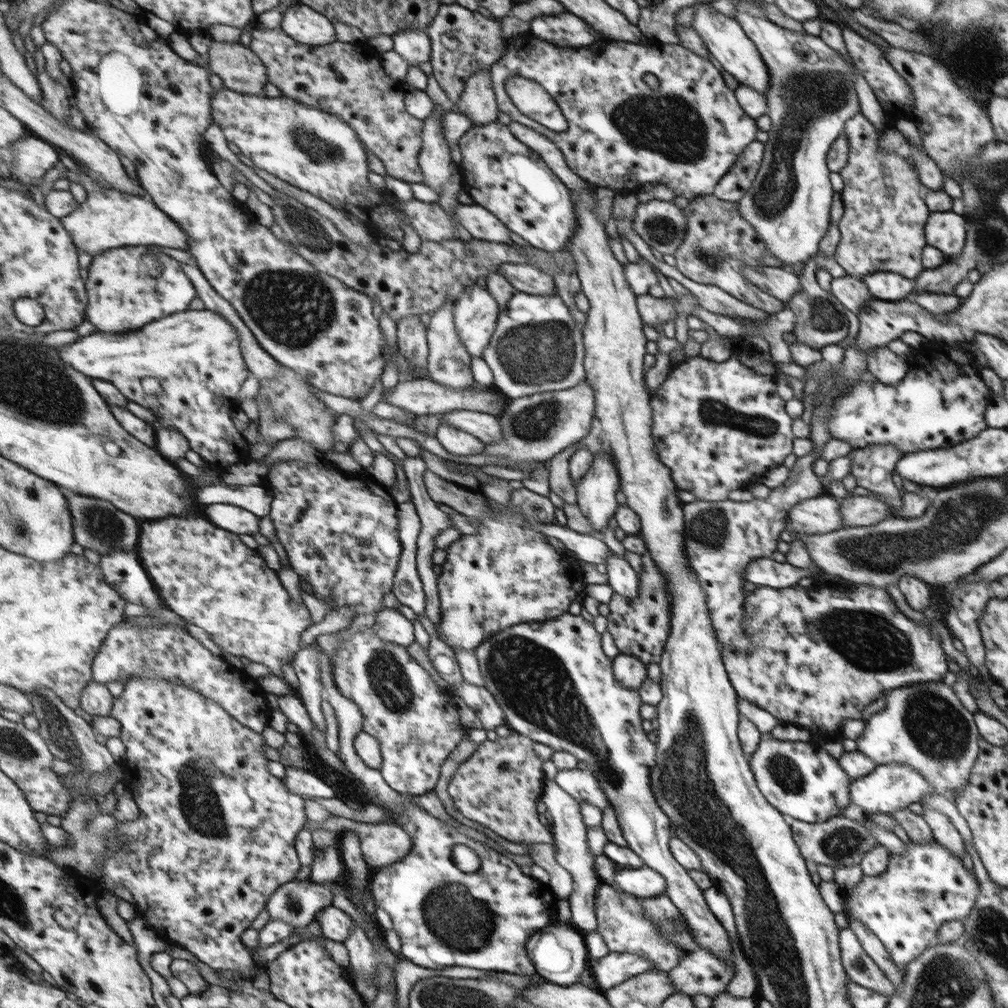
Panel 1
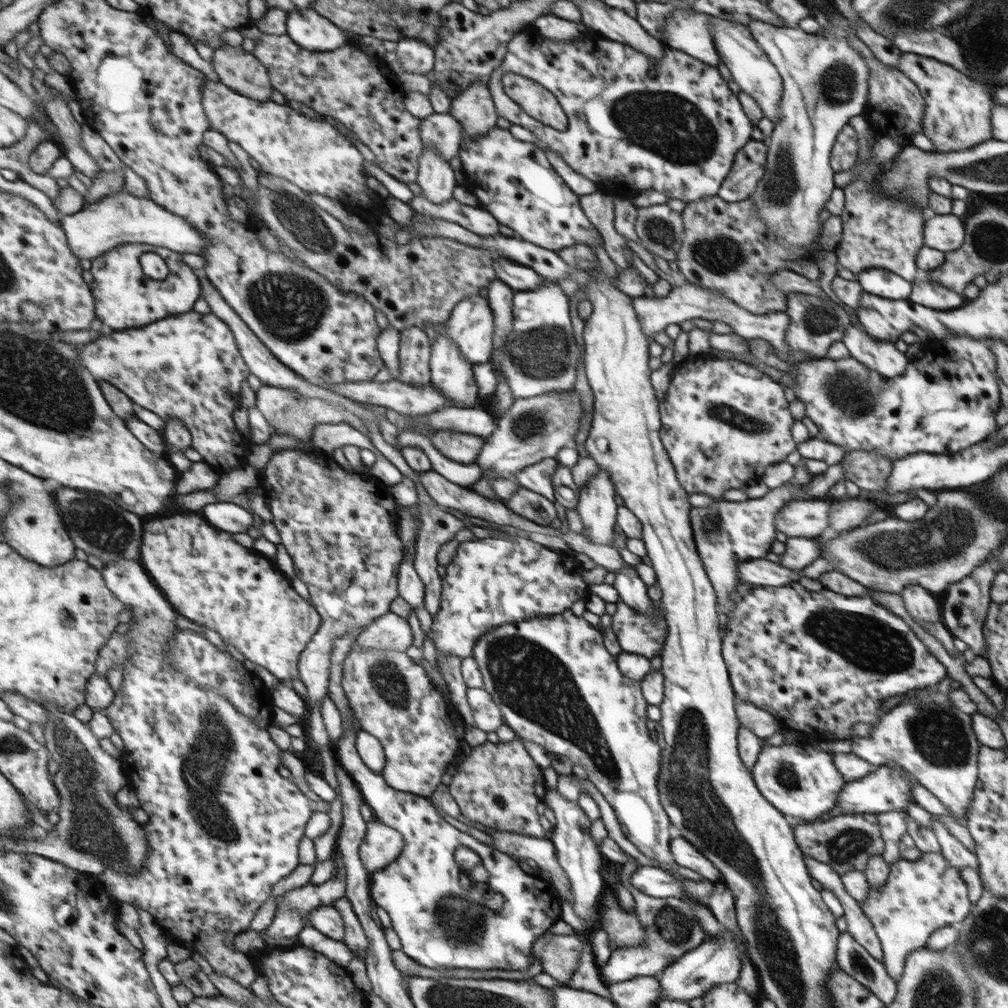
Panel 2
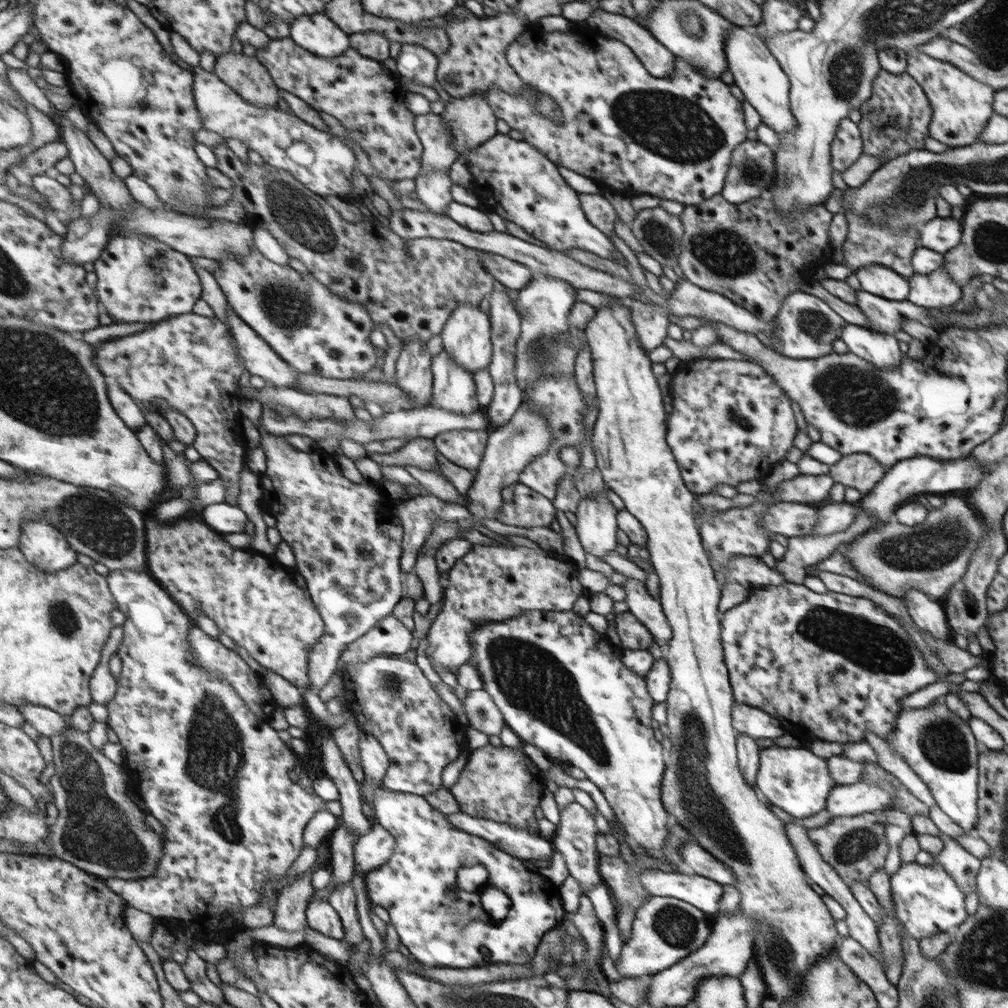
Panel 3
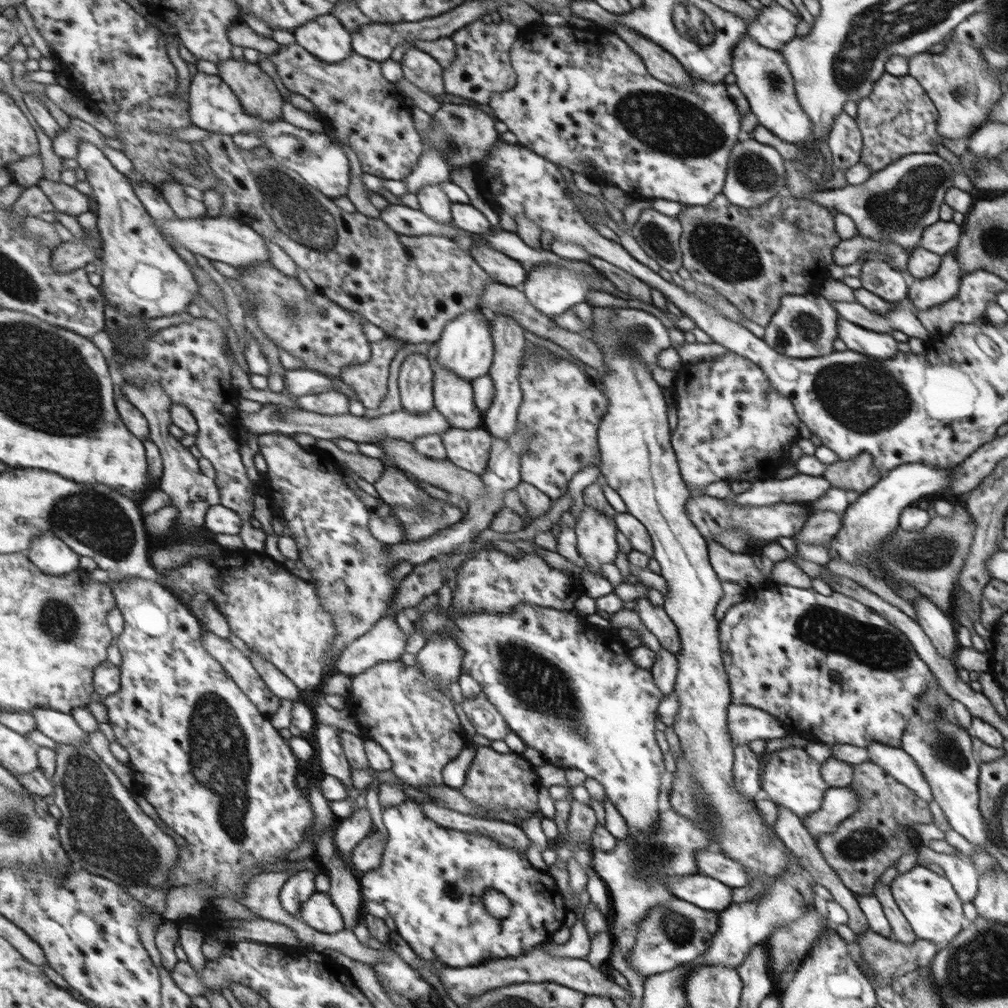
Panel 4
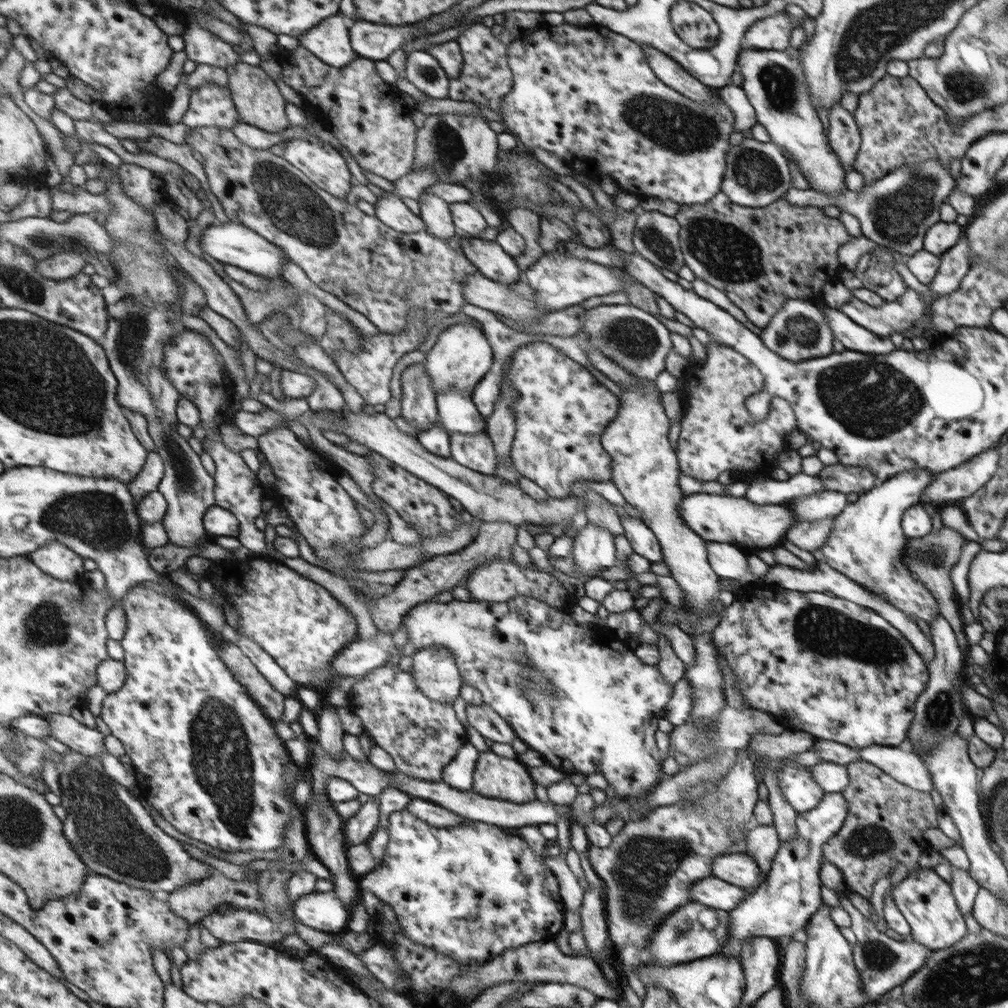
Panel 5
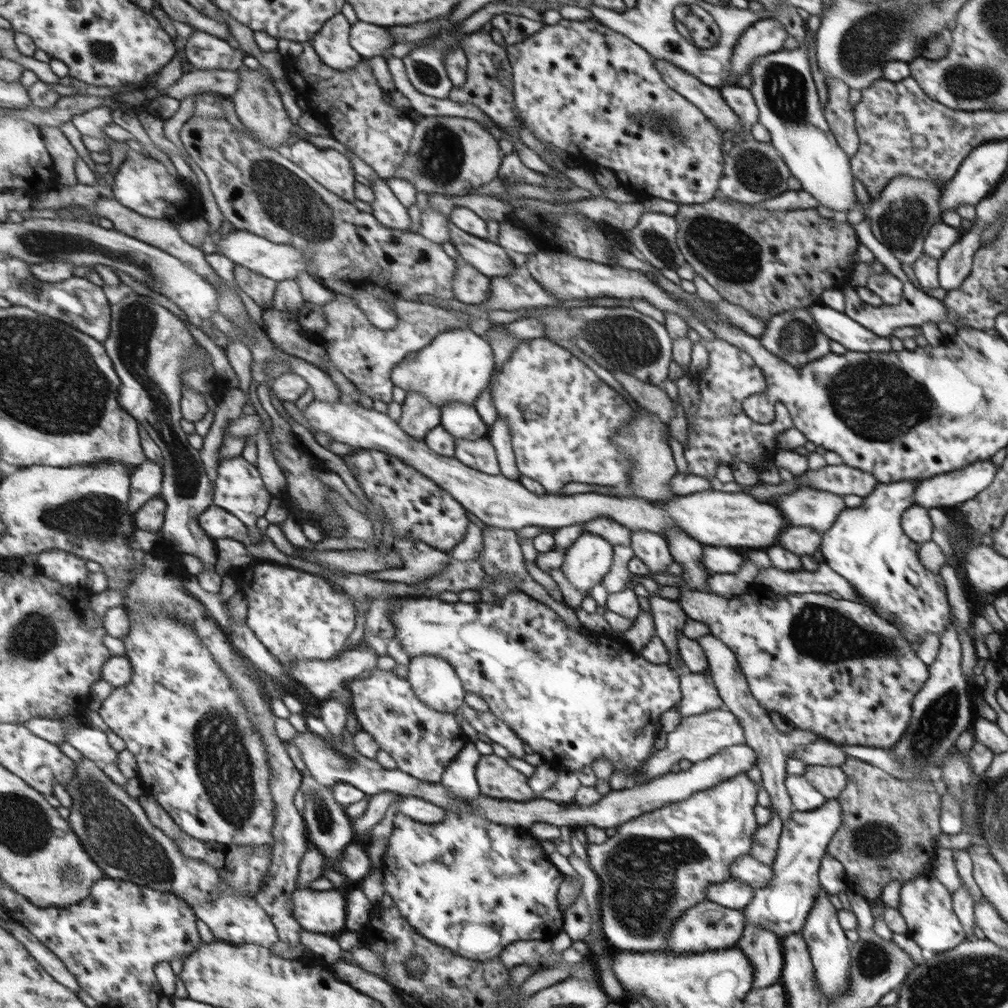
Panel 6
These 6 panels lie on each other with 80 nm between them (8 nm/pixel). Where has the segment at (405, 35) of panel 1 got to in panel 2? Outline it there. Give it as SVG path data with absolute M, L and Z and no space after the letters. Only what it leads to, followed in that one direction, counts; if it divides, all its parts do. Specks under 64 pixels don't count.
M413 38L399 40L396 53L405 73L426 75L435 68L436 50L421 40Z

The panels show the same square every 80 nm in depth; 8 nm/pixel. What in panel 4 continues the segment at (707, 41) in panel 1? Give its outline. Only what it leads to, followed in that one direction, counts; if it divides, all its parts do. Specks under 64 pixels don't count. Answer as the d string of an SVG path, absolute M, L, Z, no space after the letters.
M746 33L737 42L732 50L731 70L735 76L735 86L745 97L750 112L756 116L759 125L769 129L783 142L795 144L801 152L812 136L812 122L796 98L792 71L784 55L761 46Z

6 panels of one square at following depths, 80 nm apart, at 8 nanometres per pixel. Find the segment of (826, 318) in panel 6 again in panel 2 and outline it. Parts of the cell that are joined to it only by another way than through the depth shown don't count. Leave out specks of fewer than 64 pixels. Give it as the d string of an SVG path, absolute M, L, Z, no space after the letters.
M850 324L840 341L849 355L885 378L899 376L908 363L904 353L897 351L892 342L871 338L859 326Z

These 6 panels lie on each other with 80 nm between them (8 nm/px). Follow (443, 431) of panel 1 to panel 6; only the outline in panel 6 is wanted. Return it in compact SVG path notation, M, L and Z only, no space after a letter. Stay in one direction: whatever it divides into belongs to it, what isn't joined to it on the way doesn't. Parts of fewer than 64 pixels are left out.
M484 437L477 441L455 440L455 458L470 468L485 474L502 475L496 448L492 440Z

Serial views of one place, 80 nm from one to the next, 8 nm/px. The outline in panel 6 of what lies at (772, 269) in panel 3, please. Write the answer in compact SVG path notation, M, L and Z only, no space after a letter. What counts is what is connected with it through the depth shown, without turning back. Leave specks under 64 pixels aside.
M717 191L711 200L703 204L678 205L673 218L679 226L679 230L676 233L676 242L680 253L684 255L685 262L689 264L695 274L701 276L709 286L712 286L722 299L729 301L731 304L742 306L745 311L754 314L765 322L767 322L769 317L779 314L780 311L809 307L818 303L820 294L824 290L850 286L850 274L853 274L853 269L856 268L853 255L854 250L857 250L858 243L861 242L861 238L857 237L857 230L853 230L853 226L849 226L849 222L845 222L841 217L838 217L839 222L827 220L825 214L821 214L821 210L797 209L789 211L772 210L771 212L764 208L761 210L751 210L750 208L745 208L741 203L736 202L733 204L731 199L726 198L724 194Z

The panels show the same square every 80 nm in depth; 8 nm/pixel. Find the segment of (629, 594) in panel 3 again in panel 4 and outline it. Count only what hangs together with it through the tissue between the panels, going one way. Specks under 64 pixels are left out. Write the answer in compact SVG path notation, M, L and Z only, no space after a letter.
M638 596L637 614L645 628L655 635L661 648L674 655L682 648L676 626L662 607L653 606L645 596Z

